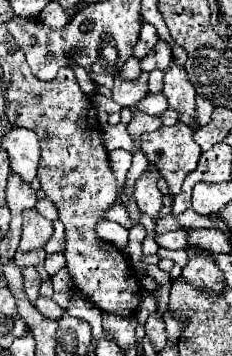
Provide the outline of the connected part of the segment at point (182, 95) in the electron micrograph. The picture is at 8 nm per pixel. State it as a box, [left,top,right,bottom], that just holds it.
[162,63,200,129]

